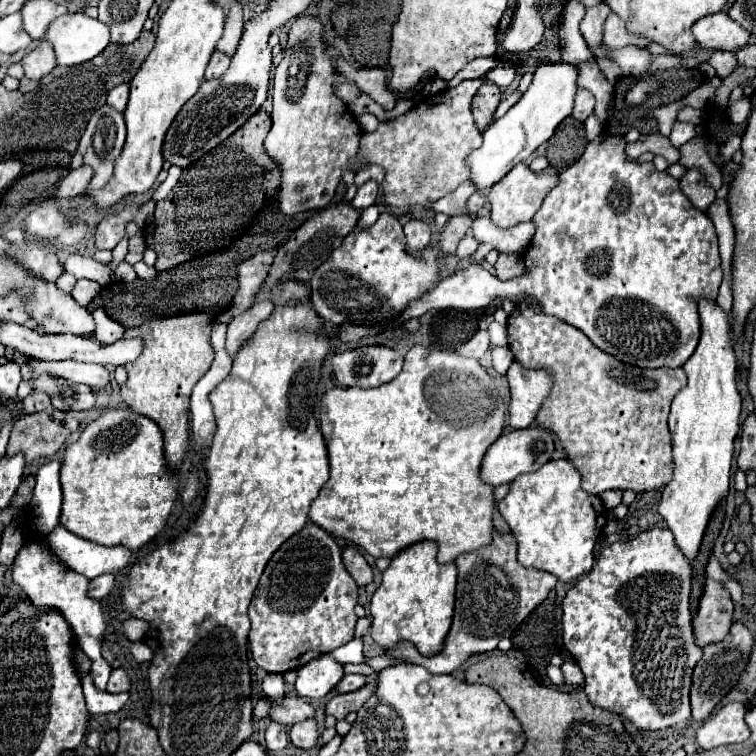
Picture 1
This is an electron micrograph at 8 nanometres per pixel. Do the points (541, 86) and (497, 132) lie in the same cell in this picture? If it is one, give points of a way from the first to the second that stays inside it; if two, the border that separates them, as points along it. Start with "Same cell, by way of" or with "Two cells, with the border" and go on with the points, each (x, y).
Same cell, by way of (522, 111)

